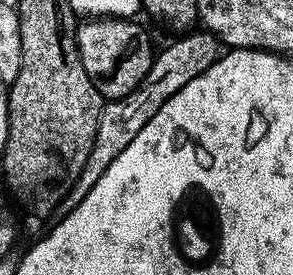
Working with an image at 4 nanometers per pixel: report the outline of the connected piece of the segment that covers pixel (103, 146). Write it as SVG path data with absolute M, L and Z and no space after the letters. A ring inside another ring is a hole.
M208 31L197 32L186 32L184 35L178 36L181 37L178 41L171 42L162 53L160 50L154 56L151 71L147 71L144 81L139 87L135 87L135 91L122 97L106 100L102 104L99 127L95 131L95 143L91 147L91 155L87 155L87 163L83 167L79 179L74 181L73 186L69 188L67 195L60 203L59 209L62 214L70 213L75 206L83 203L87 191L91 191L91 187L95 187L95 183L99 183L99 175L103 175L103 171L107 171L107 167L111 167L114 159L119 159L119 151L123 151L123 147L127 147L127 143L131 143L131 139L135 139L135 135L139 135L139 131L143 131L143 127L147 127L147 123L153 118L155 111L159 111L159 107L163 107L163 103L167 103L167 99L171 99L171 95L175 95L183 87L187 87L187 83L191 83L191 79L195 79L195 75L207 71L207 67L215 64L219 56L217 37Z

